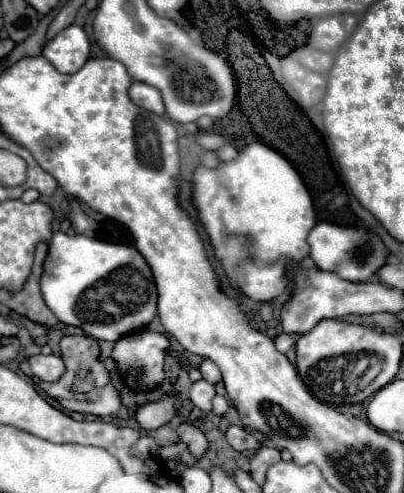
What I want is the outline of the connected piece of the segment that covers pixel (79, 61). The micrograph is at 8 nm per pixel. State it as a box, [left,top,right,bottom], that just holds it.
[42,24,90,74]

